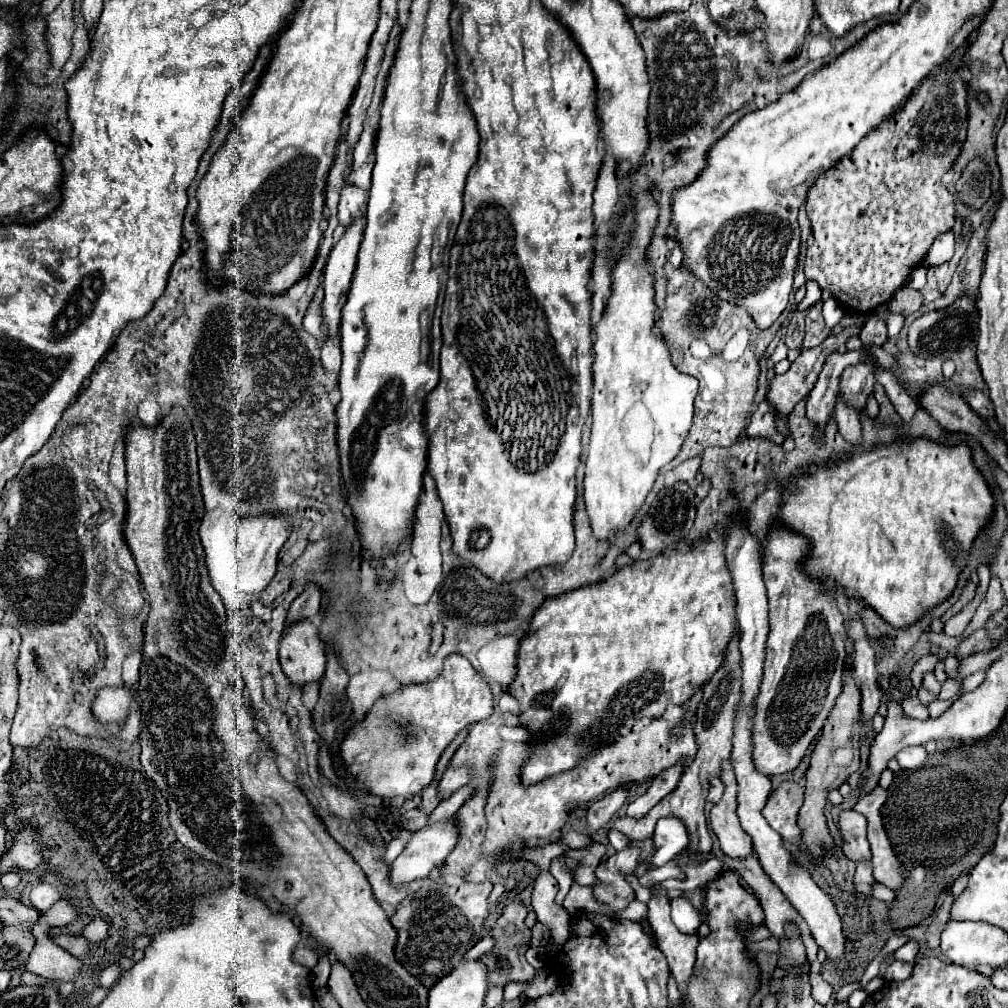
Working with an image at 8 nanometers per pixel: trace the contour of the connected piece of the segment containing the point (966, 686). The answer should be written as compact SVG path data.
M980 670L980 672L974 672L974 674L966 676L964 682L962 682L962 692L970 692L970 690L978 688L984 682L984 678L986 678L986 670Z

